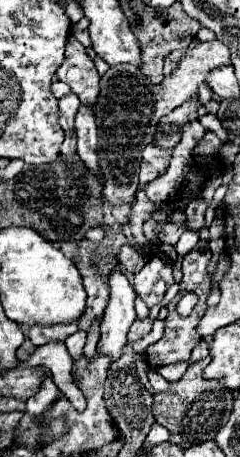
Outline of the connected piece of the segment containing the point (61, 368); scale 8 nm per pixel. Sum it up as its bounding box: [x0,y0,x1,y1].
[16,341,86,409]

